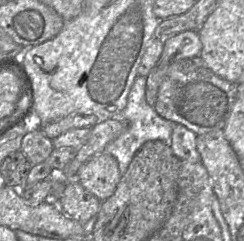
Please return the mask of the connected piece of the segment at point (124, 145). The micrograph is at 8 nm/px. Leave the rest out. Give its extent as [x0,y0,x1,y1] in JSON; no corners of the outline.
[104,75,177,176]

